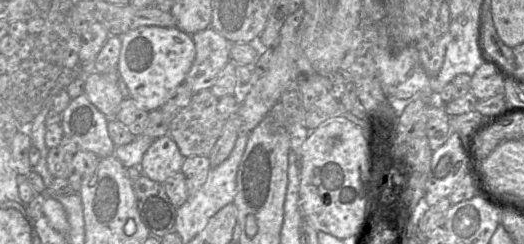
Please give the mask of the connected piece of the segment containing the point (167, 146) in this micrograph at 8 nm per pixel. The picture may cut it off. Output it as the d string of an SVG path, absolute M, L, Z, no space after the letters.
M169 135L154 139L145 152L140 172L149 179L162 183L182 169L185 157Z

